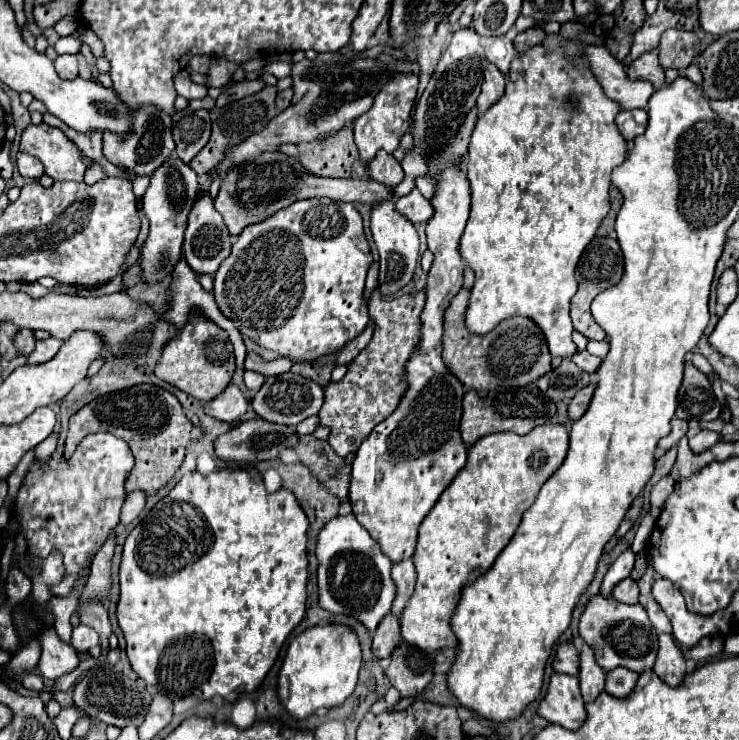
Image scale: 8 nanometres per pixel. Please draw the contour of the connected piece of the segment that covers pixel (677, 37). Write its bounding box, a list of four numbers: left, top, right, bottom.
[660,30,700,70]

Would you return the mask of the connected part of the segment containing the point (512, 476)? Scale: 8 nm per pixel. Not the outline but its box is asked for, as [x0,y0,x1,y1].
[400,422,568,650]

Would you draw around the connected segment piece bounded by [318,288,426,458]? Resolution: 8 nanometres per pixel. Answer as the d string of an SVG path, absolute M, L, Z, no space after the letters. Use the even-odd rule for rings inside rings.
M379 288L373 291L367 306L370 320L374 322L374 336L370 344L352 360L352 364L348 364L344 380L330 382L330 386L324 388L324 406L318 414L320 424L332 428L328 442L338 456L344 458L348 452L356 452L362 440L372 432L372 428L396 410L406 388L402 386L404 364L418 344L420 312L424 308L424 302L424 292L406 294L398 300L383 301Z

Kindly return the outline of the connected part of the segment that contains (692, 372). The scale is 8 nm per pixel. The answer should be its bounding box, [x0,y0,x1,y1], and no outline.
[676,362,720,420]

